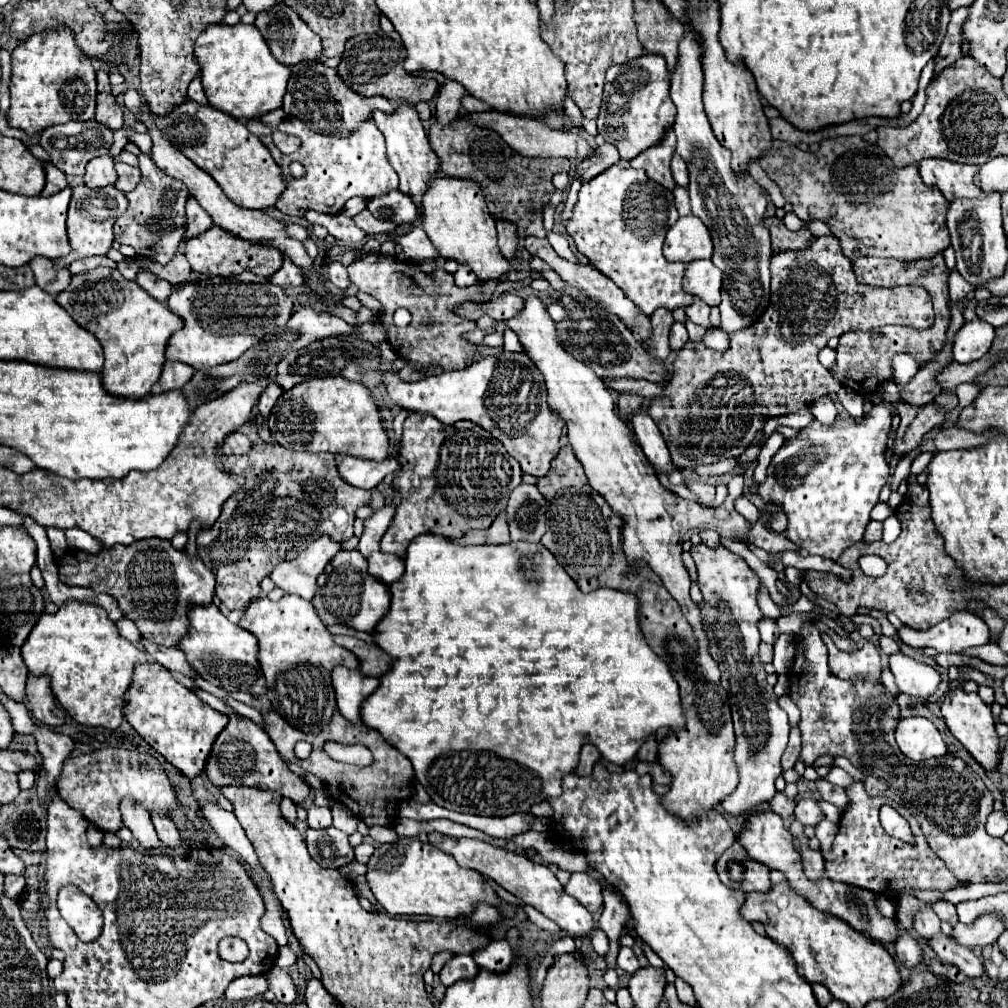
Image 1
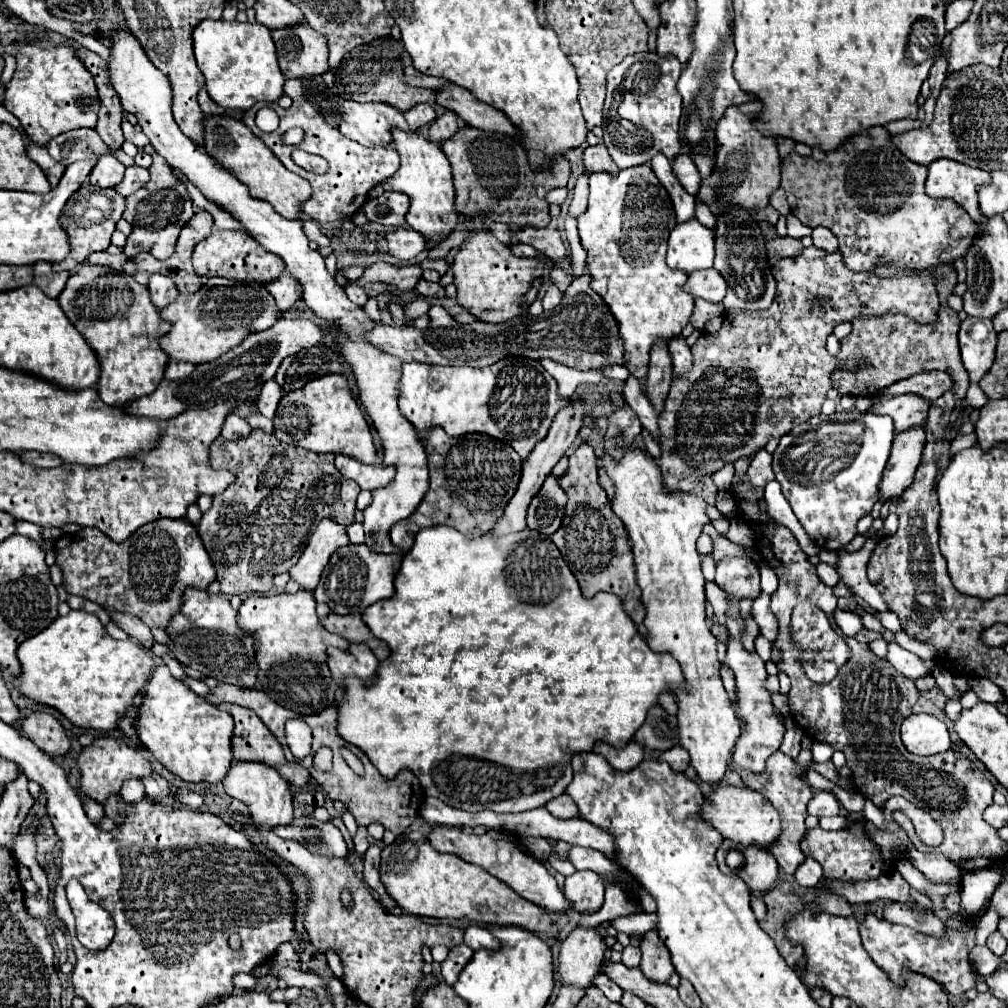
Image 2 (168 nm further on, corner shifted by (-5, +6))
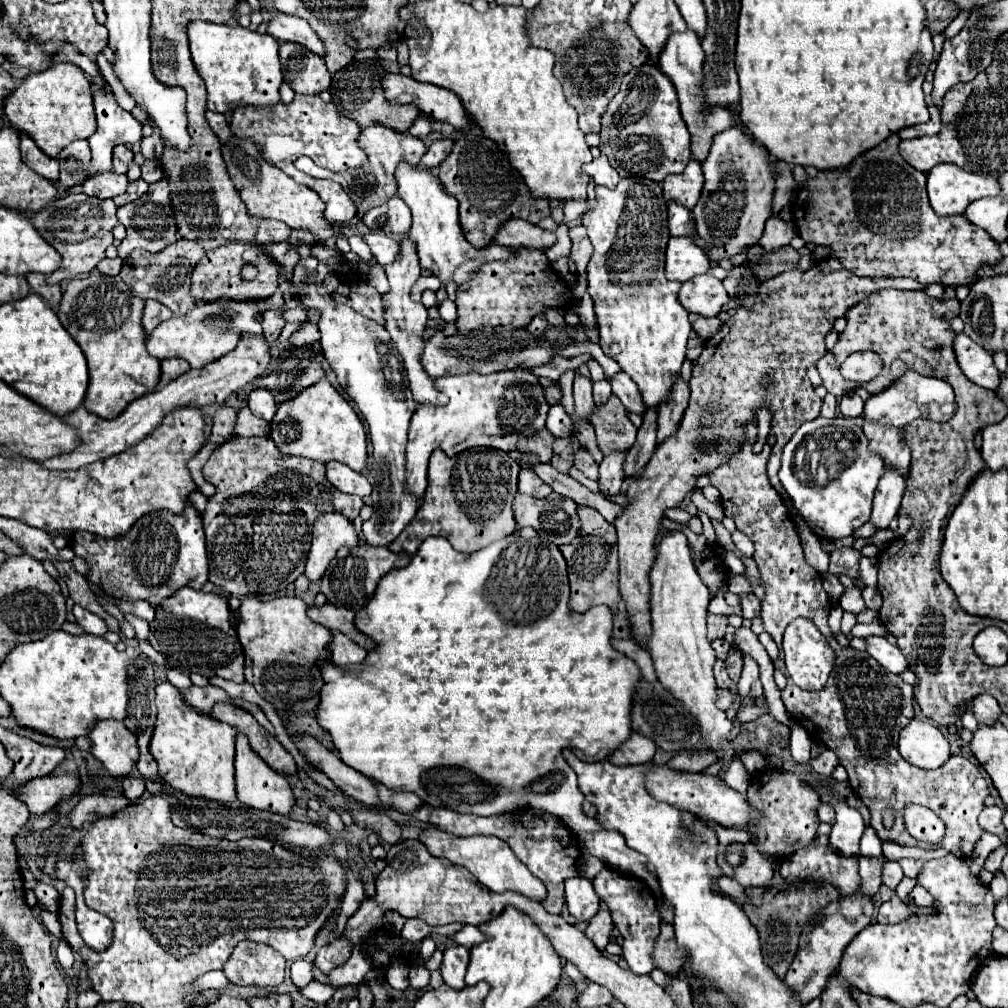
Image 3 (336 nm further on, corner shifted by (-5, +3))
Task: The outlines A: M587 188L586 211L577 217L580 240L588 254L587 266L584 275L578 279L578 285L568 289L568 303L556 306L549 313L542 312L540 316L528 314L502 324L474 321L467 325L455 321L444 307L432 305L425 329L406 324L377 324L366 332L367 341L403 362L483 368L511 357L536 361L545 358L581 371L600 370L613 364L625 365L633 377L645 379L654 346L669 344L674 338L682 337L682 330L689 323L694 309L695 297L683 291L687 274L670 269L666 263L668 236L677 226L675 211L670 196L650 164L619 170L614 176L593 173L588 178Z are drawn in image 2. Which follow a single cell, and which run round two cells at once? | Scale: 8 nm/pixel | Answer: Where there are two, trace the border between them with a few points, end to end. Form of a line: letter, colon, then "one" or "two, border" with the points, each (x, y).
A: two, border (586, 269), (590, 287), (601, 298), (617, 323), (617, 332), (622, 341), (625, 364)

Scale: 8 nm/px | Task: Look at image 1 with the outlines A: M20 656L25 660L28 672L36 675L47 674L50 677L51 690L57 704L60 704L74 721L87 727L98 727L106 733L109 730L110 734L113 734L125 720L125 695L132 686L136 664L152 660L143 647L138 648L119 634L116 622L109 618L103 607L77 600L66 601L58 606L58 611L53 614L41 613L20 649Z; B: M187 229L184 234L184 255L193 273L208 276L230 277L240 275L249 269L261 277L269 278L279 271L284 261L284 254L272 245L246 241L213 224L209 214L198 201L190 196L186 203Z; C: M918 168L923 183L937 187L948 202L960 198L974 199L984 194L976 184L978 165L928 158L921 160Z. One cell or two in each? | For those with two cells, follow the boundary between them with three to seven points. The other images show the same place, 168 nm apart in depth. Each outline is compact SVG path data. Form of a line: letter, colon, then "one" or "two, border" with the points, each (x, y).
A: one
B: two, border (213, 224), (198, 234), (184, 240)
C: one

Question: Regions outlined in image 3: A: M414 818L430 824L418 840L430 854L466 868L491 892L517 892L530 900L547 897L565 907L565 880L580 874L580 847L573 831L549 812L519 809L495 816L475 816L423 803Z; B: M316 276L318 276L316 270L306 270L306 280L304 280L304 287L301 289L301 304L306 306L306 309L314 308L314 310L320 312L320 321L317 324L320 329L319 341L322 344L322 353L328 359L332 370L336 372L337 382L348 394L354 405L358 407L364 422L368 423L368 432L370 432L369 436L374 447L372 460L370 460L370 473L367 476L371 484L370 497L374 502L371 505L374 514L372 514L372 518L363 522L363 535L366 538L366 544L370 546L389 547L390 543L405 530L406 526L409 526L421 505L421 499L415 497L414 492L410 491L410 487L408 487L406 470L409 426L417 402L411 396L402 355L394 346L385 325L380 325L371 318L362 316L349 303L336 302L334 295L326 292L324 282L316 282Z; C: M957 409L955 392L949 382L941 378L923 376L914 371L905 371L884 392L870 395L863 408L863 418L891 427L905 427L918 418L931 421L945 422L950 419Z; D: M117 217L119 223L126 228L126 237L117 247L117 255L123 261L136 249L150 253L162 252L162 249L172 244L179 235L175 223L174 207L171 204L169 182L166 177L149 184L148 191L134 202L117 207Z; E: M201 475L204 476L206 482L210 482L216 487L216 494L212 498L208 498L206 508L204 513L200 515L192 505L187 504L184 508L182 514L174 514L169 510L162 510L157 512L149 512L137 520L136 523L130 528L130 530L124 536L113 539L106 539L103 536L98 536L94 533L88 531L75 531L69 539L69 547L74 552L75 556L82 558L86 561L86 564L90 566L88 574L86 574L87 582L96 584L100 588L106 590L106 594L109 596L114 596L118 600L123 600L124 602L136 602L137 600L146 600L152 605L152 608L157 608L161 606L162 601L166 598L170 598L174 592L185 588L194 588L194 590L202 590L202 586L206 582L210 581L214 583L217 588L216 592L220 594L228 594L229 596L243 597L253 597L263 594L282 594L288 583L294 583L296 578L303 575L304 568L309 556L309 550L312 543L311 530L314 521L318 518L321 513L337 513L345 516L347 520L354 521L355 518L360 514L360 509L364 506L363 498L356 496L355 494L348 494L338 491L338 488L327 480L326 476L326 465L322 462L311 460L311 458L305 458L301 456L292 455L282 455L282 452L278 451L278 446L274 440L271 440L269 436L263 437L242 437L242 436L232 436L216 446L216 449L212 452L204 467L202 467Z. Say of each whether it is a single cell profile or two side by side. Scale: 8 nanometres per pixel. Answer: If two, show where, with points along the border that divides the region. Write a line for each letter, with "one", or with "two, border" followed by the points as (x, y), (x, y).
A: two, border (430, 825), (433, 824), (455, 835), (487, 834), (500, 837), (546, 886), (547, 893)
B: one
C: one
D: one
E: two, border (201, 515), (206, 548), (209, 580)

